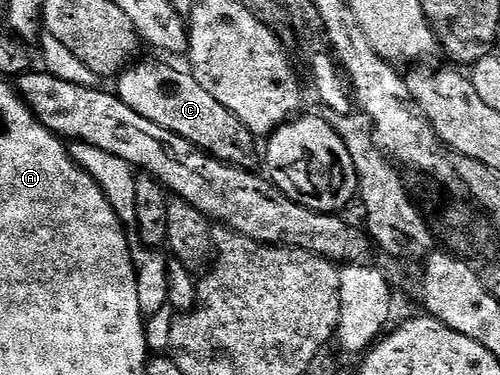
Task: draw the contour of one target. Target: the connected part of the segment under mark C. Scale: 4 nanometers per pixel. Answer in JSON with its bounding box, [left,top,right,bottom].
[114,62,257,168]

